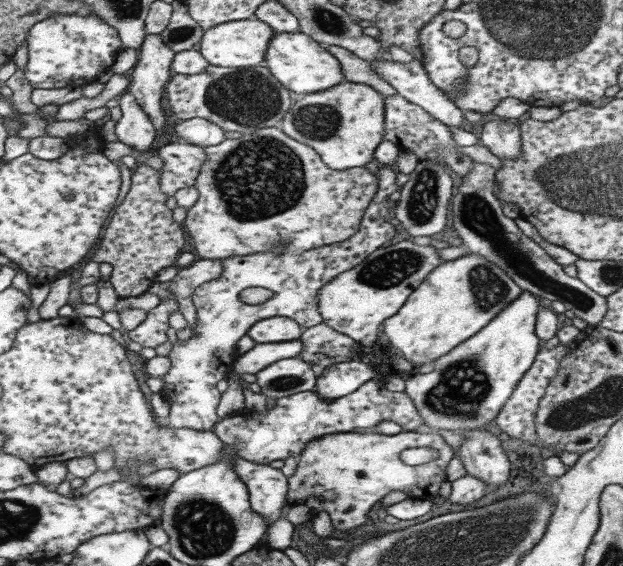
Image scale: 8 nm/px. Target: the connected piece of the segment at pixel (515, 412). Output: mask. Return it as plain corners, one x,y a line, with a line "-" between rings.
558,343
548,350
540,345
538,353
534,356
530,368
522,374
522,378
518,380
516,388
512,390
512,394
508,400
502,404
502,408
498,410
496,425
501,430
501,433
506,437
520,438
524,442
536,442
536,429
534,429
534,412
538,410
538,400
544,396
544,388
548,386
548,382
554,378
554,374
560,368
560,358
567,354
567,345

